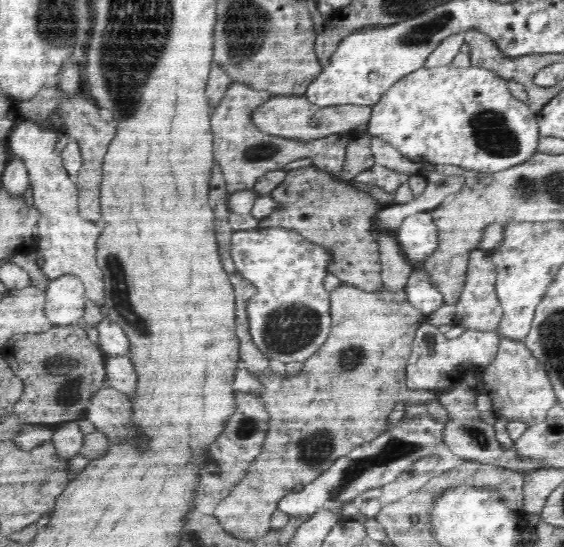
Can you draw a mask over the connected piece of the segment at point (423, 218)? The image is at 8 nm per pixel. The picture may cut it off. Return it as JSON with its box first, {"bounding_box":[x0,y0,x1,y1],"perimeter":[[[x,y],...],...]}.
{"bounding_box":[395,211,438,268],"perimeter":[[[430,211],[404,218],[395,235],[400,250],[414,268],[423,268],[427,258],[431,258],[437,250],[438,230]]]}

